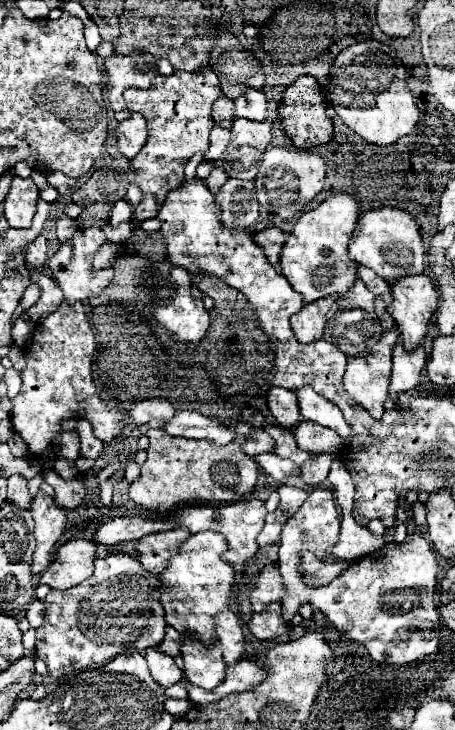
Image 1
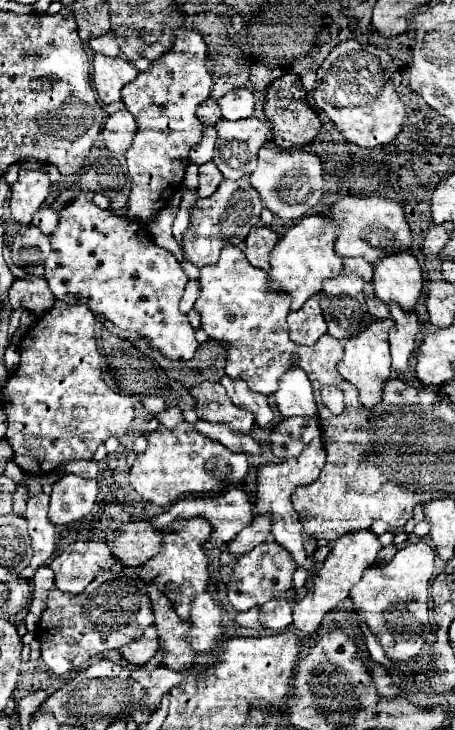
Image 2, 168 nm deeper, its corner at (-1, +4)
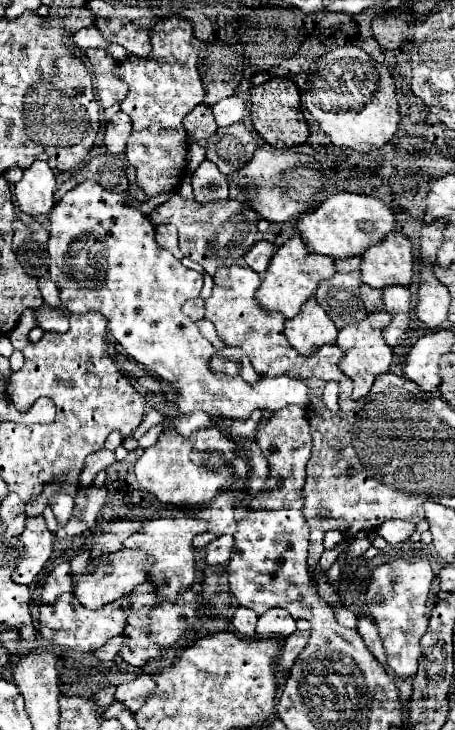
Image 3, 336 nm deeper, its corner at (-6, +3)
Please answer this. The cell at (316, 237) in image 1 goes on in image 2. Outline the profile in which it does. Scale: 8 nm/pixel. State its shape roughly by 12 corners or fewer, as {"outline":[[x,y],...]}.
{"outline":[[309,214],[269,258],[269,290],[291,310],[341,274],[337,224]]}

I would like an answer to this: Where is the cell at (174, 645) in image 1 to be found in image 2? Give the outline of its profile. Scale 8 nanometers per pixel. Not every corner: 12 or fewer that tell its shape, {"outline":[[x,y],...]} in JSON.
{"outline":[[157,628],[117,650],[125,662],[147,664],[159,648]]}

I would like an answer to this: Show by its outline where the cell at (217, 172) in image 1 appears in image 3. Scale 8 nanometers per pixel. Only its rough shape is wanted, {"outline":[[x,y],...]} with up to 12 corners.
{"outline":[[212,161],[192,173],[200,203],[228,197],[228,179]]}

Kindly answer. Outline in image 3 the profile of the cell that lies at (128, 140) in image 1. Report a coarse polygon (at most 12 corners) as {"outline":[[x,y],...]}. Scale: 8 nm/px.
{"outline":[[118,111],[106,125],[104,145],[110,153],[124,153],[132,121]]}

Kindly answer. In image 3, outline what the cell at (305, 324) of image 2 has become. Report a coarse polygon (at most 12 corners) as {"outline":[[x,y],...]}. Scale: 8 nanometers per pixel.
{"outline":[[316,297],[286,321],[284,335],[300,355],[334,343],[338,329]]}

